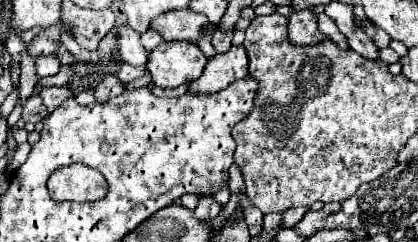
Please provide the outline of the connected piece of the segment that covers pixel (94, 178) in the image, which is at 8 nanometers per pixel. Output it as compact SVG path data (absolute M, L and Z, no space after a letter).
M69 165L57 169L49 183L49 195L55 201L90 202L102 199L108 191L107 181L99 171L87 165Z

